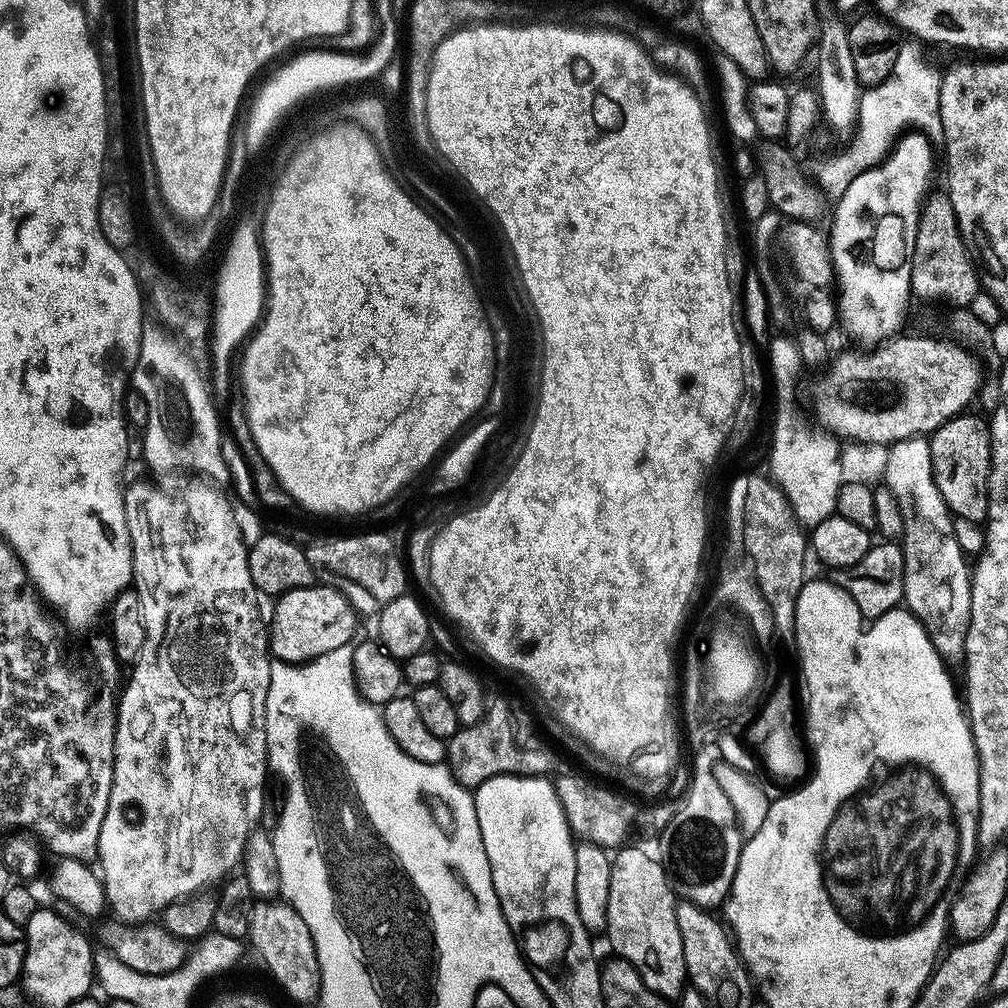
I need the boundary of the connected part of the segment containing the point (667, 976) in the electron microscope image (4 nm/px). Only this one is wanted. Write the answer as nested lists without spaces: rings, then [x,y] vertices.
[[[625,846],[612,856],[612,869],[610,870],[610,906],[608,907],[608,927],[606,937],[612,943],[612,948],[617,957],[628,960],[638,970],[642,982],[654,990],[656,996],[663,996],[672,1002],[679,997],[686,987],[686,962],[682,954],[682,934],[678,934],[678,918],[676,905],[678,897],[668,885],[659,859],[640,848]]]

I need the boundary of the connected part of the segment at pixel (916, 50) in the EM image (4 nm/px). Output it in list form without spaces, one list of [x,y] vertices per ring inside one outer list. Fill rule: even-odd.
[[[915,38],[901,39],[891,74],[880,85],[865,87],[861,91],[856,130],[848,142],[848,152],[838,153],[833,160],[822,161],[814,171],[814,179],[825,196],[839,198],[846,194],[846,186],[850,186],[858,174],[880,163],[891,151],[901,132],[908,127],[923,132],[934,146],[943,145],[944,131],[940,113],[942,72],[932,65],[927,51],[929,49]]]

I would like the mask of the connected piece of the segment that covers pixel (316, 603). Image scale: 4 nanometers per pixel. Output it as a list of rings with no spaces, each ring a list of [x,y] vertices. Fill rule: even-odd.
[[[317,582],[309,588],[299,588],[284,593],[275,604],[276,609],[273,610],[272,616],[270,612],[270,648],[279,659],[285,660],[288,664],[301,664],[322,654],[330,654],[330,650],[338,650],[338,646],[352,644],[357,639],[357,610],[336,588]]]

